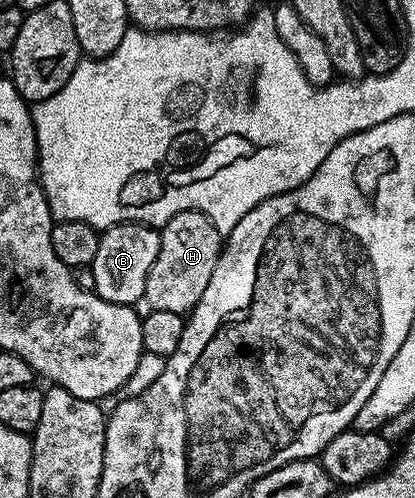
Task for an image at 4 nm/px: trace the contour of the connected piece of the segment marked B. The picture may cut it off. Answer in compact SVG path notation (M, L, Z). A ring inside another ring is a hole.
M120 222L100 231L99 249L95 251L92 269L95 274L95 292L103 300L120 306L140 303L147 288L147 272L159 256L160 229L143 222Z

